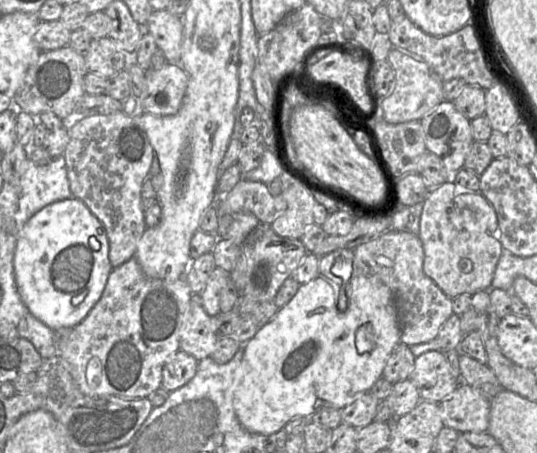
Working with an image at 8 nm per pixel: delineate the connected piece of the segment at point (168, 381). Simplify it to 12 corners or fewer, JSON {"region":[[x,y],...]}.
{"region":[[177,351],[162,369],[161,387],[168,392],[187,384],[198,360]]}

